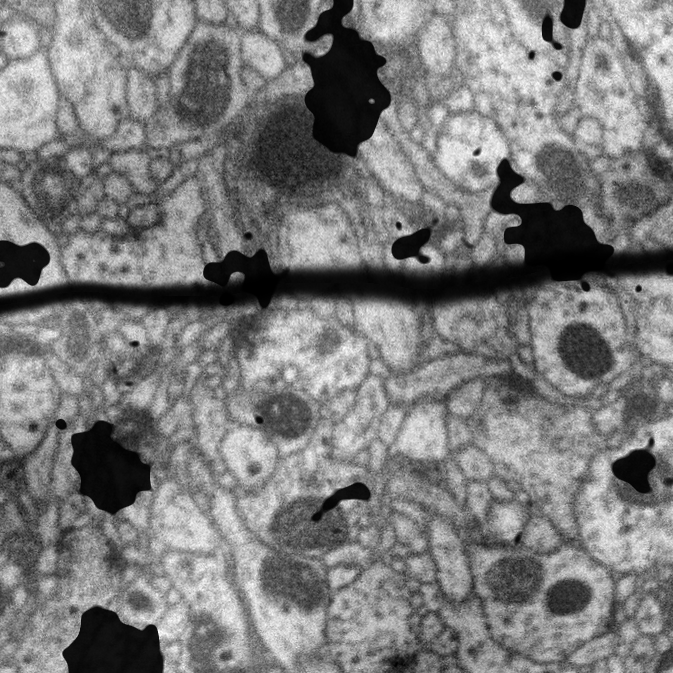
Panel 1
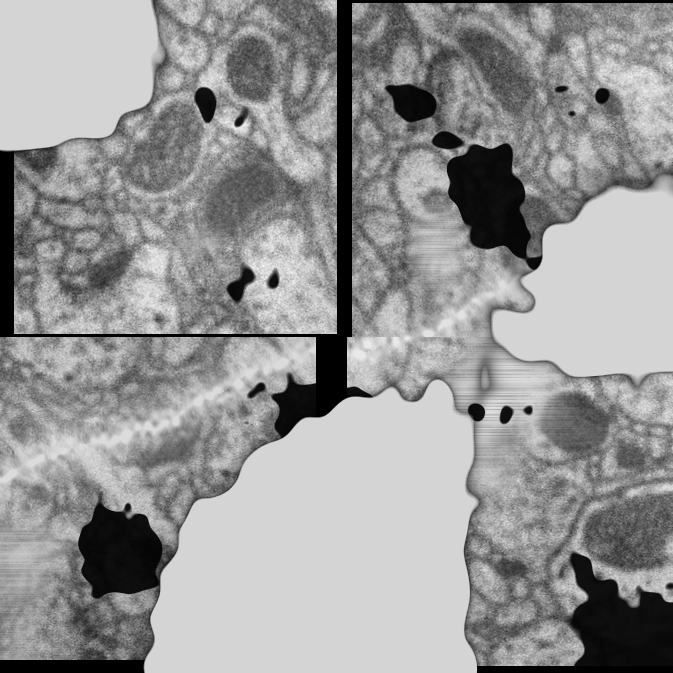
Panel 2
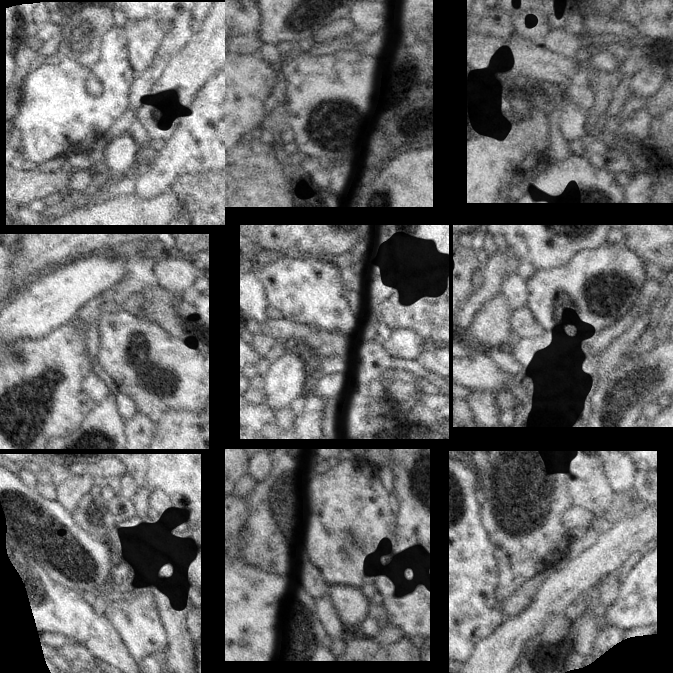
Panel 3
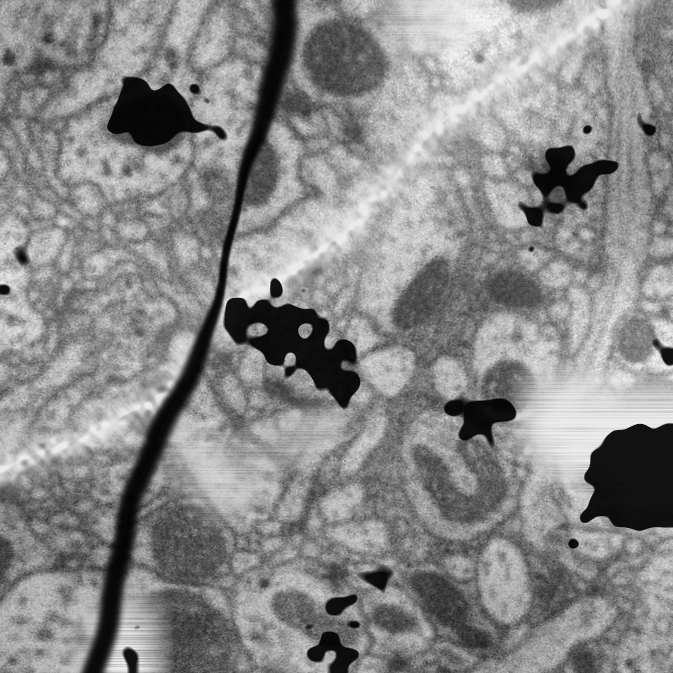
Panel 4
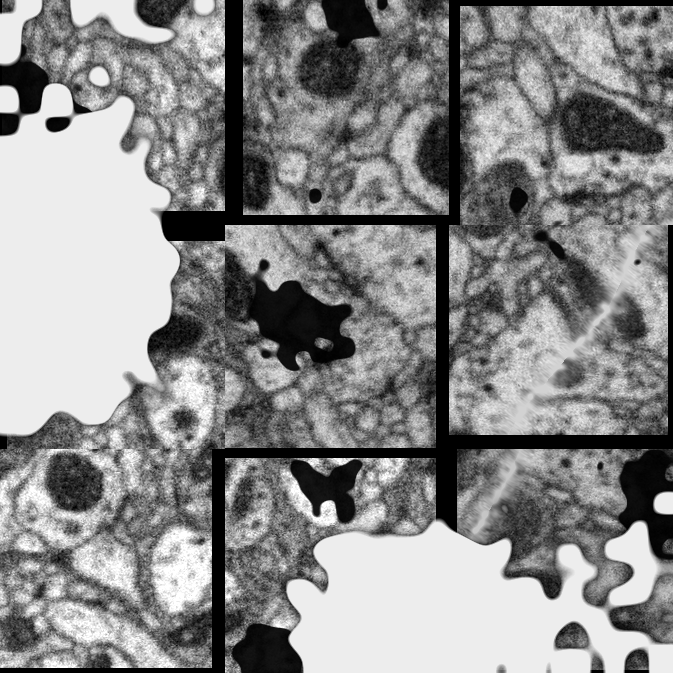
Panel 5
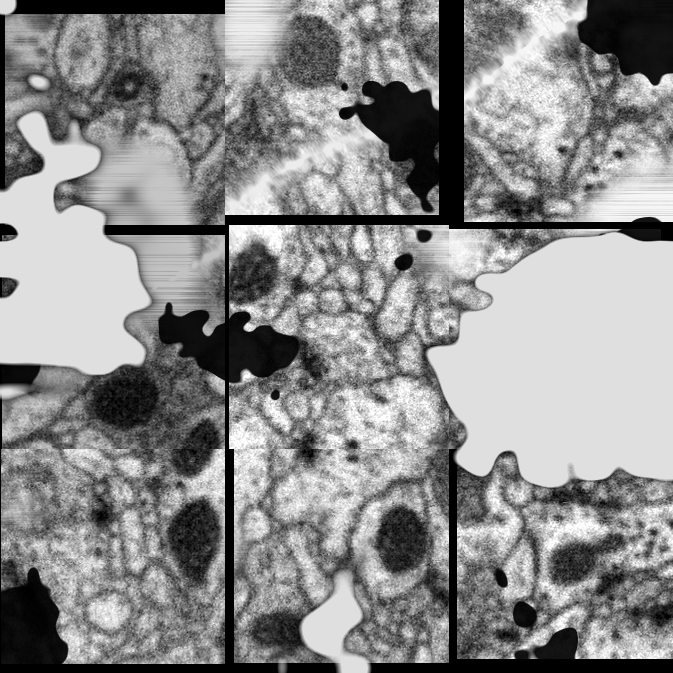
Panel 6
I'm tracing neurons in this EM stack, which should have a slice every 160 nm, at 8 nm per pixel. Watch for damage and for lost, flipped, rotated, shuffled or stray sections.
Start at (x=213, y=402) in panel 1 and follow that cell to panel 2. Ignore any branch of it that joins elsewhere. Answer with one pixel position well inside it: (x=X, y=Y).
(x=179, y=510)

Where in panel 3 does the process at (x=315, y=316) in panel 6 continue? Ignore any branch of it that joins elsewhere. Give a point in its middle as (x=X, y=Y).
(x=435, y=305)

